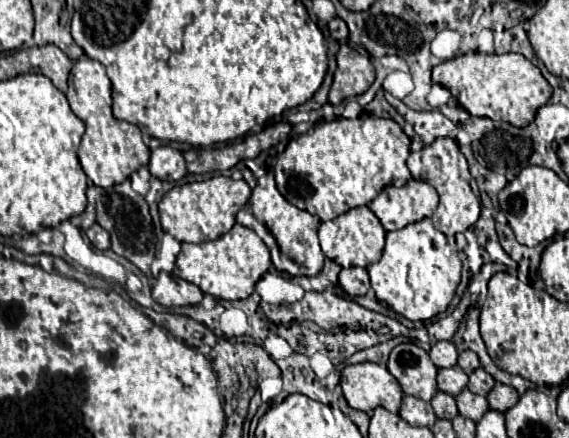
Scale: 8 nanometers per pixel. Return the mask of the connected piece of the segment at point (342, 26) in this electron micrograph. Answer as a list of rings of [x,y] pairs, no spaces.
[[[336,17],[334,21],[330,21],[330,23],[328,23],[328,29],[330,29],[330,35],[332,35],[332,39],[336,39],[336,41],[348,38],[348,27],[346,27],[346,23],[344,23],[342,19],[338,19],[338,17]]]

